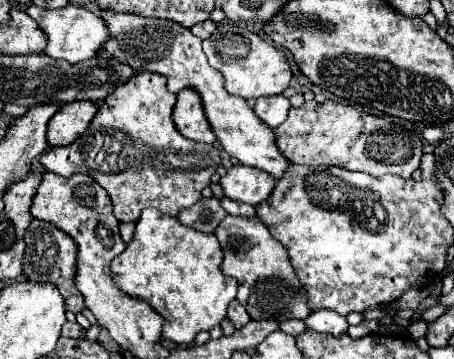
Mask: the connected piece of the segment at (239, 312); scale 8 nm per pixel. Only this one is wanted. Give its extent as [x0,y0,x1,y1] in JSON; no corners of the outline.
[227,299,249,329]

